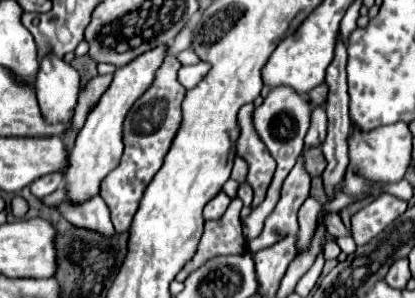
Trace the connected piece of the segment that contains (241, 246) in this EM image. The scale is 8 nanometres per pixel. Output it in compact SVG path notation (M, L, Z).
M231 200L227 212L219 220L205 222L205 230L195 256L189 260L189 264L185 264L185 268L181 268L175 280L183 282L195 268L199 268L205 260L217 254L243 254L247 250L247 240L241 232L241 208L241 200Z

